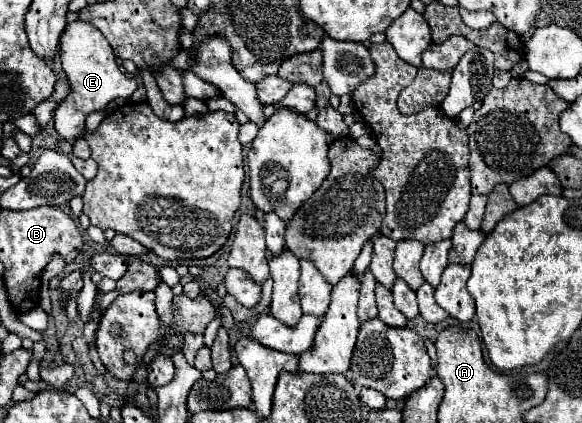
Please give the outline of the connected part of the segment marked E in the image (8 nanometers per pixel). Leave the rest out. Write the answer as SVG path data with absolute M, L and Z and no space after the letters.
M83 21L69 23L61 35L59 49L61 49L63 71L71 85L71 93L55 109L55 129L61 139L73 141L79 135L83 135L85 119L89 113L103 111L107 103L111 103L117 97L131 97L131 93L137 89L137 83L129 81L121 73L121 69L115 63L115 53L109 41L91 23L83 23Z

